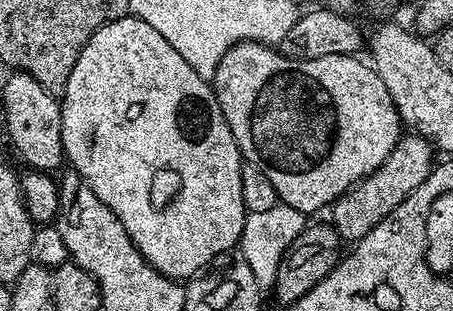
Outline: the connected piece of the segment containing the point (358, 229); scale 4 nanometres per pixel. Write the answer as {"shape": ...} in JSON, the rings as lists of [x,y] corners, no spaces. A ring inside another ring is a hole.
{"shape":[[[418,134],[400,135],[389,158],[385,158],[385,162],[381,162],[381,166],[377,166],[373,174],[354,184],[340,200],[331,205],[329,223],[337,230],[340,241],[354,242],[365,238],[365,234],[369,234],[369,230],[373,230],[373,226],[377,226],[381,218],[397,210],[397,206],[401,206],[401,202],[405,202],[405,198],[409,198],[409,194],[413,194],[413,190],[417,190],[417,186],[421,186],[425,178],[429,178],[436,163],[437,152],[431,141]]]}

